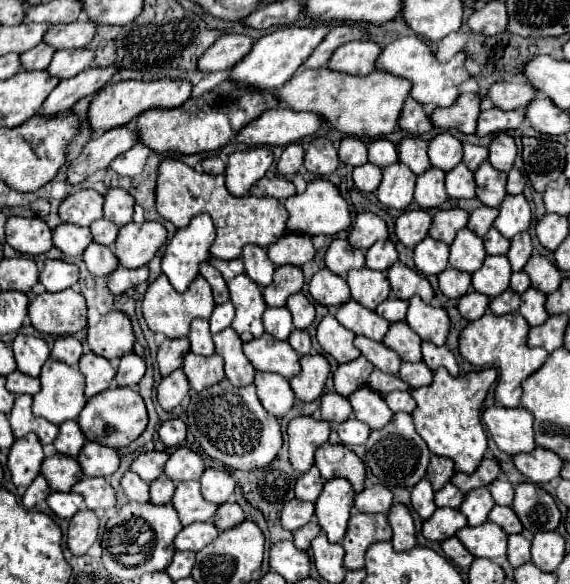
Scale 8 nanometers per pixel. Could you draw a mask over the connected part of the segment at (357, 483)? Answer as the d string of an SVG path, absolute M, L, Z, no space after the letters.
M331 443L321 445L315 451L315 465L319 467L319 471L325 479L345 477L351 483L355 493L363 491L365 467L363 467L361 459L345 445L341 445L341 443L339 445L331 445Z

